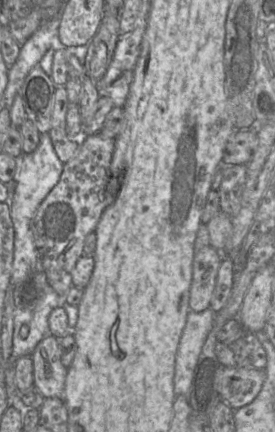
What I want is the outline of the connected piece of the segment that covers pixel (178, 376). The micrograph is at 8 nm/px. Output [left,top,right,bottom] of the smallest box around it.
[174,308,216,395]

